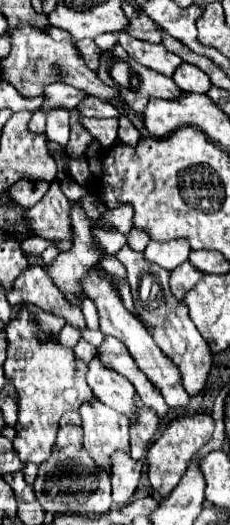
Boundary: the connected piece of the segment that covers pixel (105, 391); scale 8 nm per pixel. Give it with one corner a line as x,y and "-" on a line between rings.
94,361
88,365
88,385
94,391
94,395
114,411
126,415
130,421
138,419
138,407
136,407
136,389
128,379
122,375
116,375
116,371
108,371
106,367
100,367
100,363

